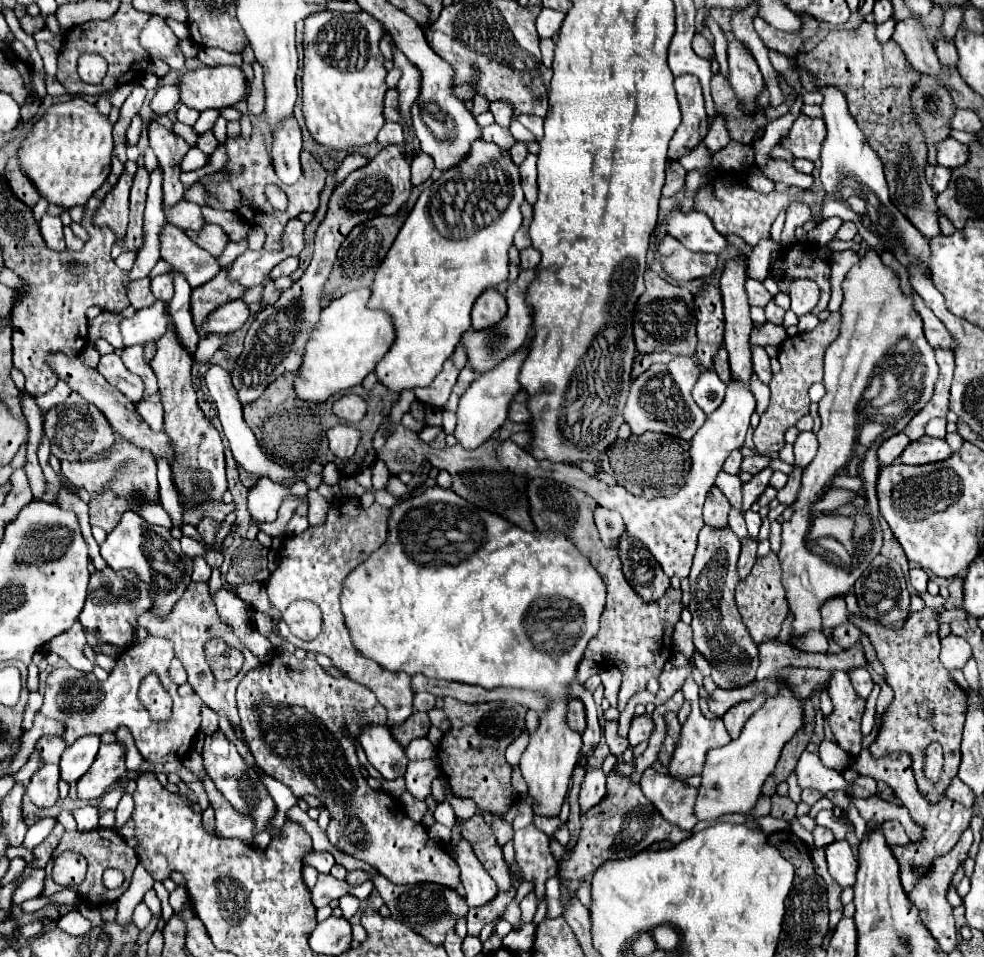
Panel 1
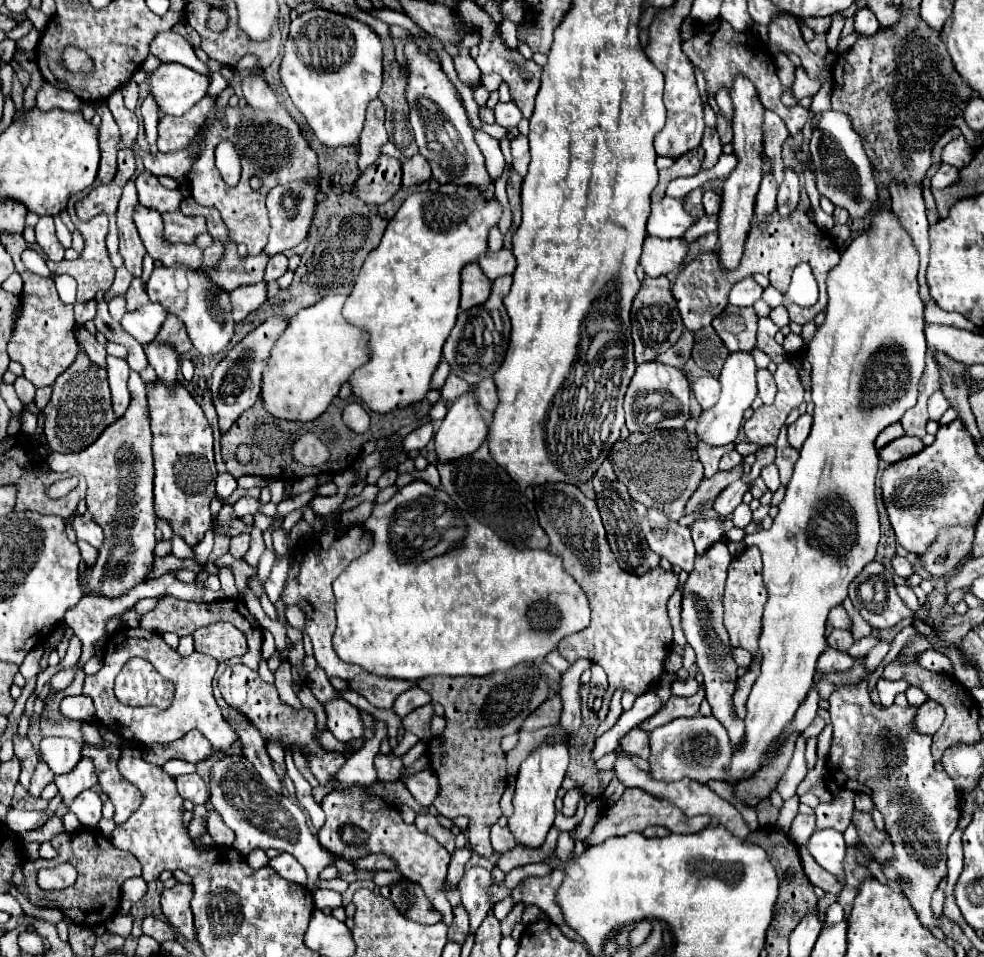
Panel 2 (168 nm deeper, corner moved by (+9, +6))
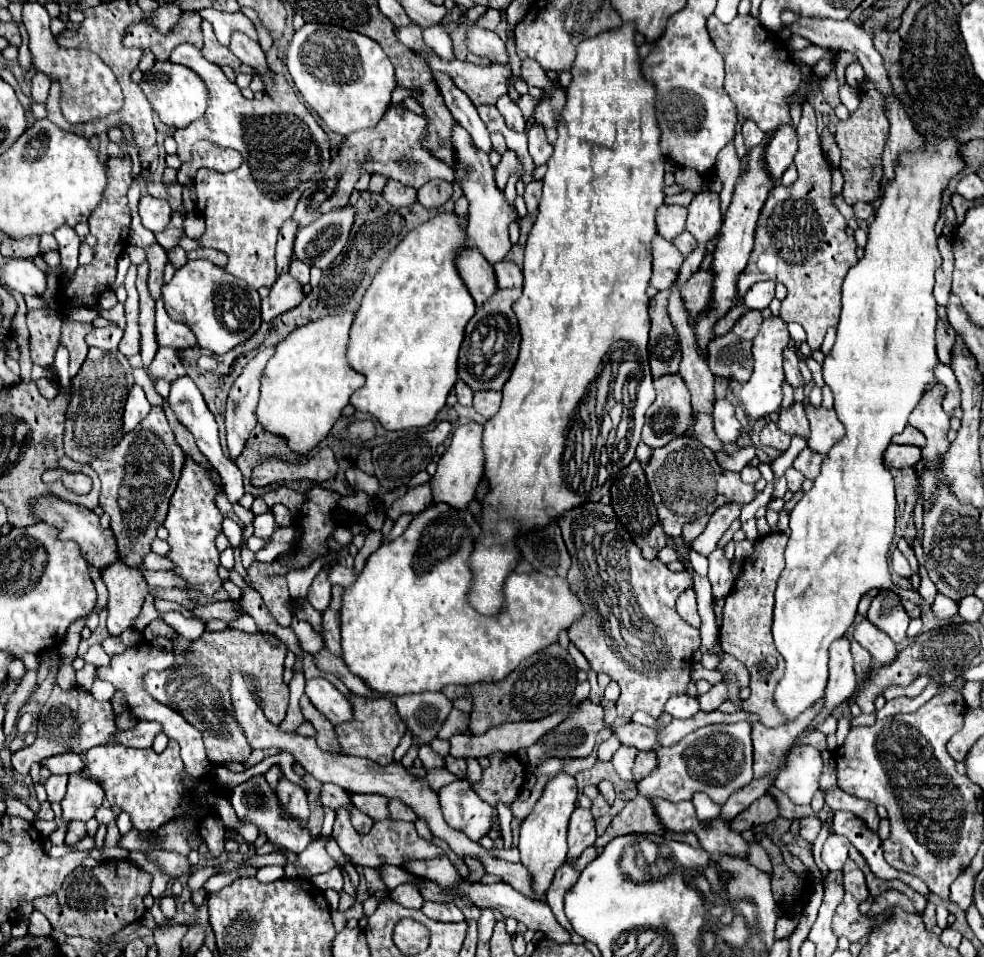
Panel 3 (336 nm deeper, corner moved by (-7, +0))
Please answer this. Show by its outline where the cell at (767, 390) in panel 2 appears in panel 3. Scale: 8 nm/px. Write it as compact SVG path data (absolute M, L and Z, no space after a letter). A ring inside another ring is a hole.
M794 403L790 409L782 409L776 425L786 435L790 435L790 437L798 435L798 437L804 437L808 441L808 419L804 415L802 403Z

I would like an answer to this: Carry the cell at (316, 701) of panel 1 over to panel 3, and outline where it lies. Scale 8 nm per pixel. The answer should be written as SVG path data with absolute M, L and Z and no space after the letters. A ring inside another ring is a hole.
M340 811L340 815L336 815L332 837L338 843L338 847L342 849L342 853L352 859L352 863L368 865L368 867L378 867L378 865L396 865L396 867L402 867L404 863L408 863L412 859L420 861L420 859L430 859L430 857L436 857L436 855L444 855L444 851L440 851L434 843L424 841L416 833L414 823L406 823L406 821L402 821L402 823L380 821L380 823L374 823L374 827L370 829L368 835L360 835L352 827L348 811Z

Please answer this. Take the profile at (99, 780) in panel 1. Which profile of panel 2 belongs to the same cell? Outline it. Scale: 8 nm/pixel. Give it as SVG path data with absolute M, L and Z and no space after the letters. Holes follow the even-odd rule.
M82 757L82 761L72 769L72 773L66 775L56 775L54 783L64 799L64 803L72 803L76 795L80 795L84 789L92 789L98 783L96 769L88 757Z

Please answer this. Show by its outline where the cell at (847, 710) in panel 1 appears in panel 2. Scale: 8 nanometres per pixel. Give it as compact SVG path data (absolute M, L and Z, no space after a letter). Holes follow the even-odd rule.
M864 679L858 685L842 685L840 689L836 689L830 695L828 701L830 701L828 711L830 711L832 727L834 727L828 769L834 777L834 781L842 789L868 793L872 797L872 801L876 803L876 809L884 815L886 831L894 843L894 859L888 867L882 867L882 871L884 871L886 879L896 881L902 887L904 895L908 897L908 901L916 909L922 925L932 931L940 923L930 907L930 901L932 901L934 891L938 889L938 883L946 875L946 845L948 845L948 837L956 829L958 815L960 815L958 791L946 773L938 773L934 769L934 761L930 755L932 737L920 735L914 731L916 709L906 701L904 695L898 695L896 703L892 707L878 709L870 701L868 681ZM902 877L906 877L908 883L902 883Z

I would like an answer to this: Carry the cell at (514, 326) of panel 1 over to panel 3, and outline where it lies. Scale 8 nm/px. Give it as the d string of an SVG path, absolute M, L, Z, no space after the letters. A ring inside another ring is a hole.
M500 289L488 303L482 303L476 309L476 315L470 319L466 327L466 335L460 347L460 357L458 357L458 377L472 387L472 391L482 391L482 389L494 389L500 391L510 377L510 371L514 367L514 361L518 357L518 347L520 347L520 331L518 331L518 319L512 311L512 305L516 297L520 297L522 289ZM496 353L502 353L504 359L498 363L480 363L480 357L486 361L492 361Z

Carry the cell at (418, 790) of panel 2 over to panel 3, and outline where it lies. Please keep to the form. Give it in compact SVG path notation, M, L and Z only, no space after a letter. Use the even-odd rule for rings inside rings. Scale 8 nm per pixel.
M454 781L438 791L444 821L472 841L486 837L494 823L494 807L478 799L468 781Z

